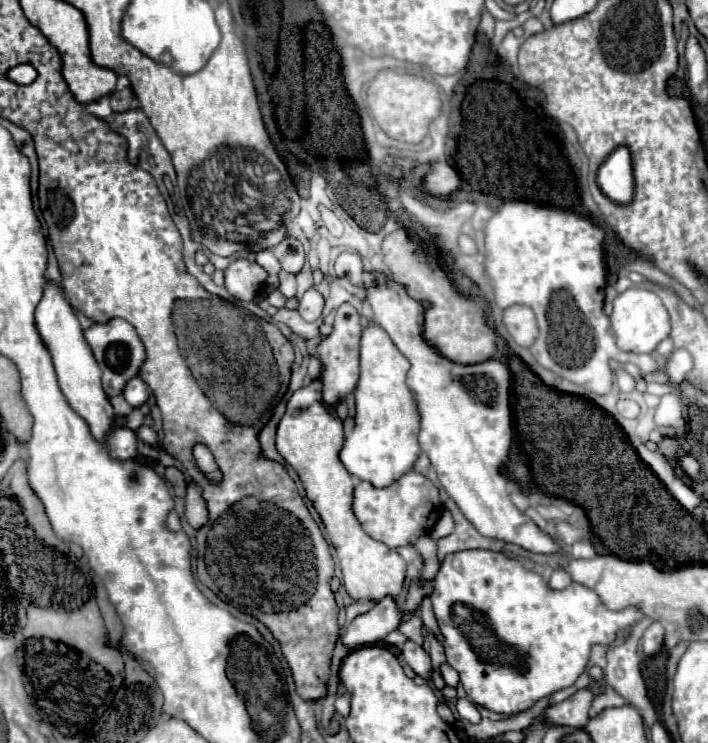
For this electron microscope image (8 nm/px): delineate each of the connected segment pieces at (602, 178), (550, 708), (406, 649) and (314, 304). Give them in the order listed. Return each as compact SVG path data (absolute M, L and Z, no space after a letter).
M617 147L597 172L597 184L605 195L617 203L633 199L633 167L627 147Z
M577 691L575 695L571 695L569 699L555 703L555 705L547 705L543 709L543 723L547 725L575 725L575 727L585 727L589 717L589 705L593 701L593 695L589 695L589 691Z
M407 641L401 649L401 657L409 663L409 667L421 675L425 681L431 681L431 673L433 673L433 665L431 665L431 655L417 643Z
M311 287L311 289L307 289L305 295L301 297L297 311L301 313L301 317L303 317L305 321L315 321L315 319L321 317L323 307L325 307L323 295L321 295L315 287Z

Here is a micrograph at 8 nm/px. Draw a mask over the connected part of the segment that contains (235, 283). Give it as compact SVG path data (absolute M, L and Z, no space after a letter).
M247 259L233 261L225 271L225 289L239 301L251 301L265 283L265 269Z

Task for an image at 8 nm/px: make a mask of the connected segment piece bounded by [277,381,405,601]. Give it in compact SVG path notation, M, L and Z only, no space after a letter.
M313 381L287 403L287 411L277 427L277 451L297 471L305 493L313 507L319 511L325 531L337 551L343 571L343 585L355 601L381 601L383 597L401 597L405 581L405 561L395 549L365 535L351 511L353 479L339 459L343 447L343 421L325 407L321 397L321 383Z

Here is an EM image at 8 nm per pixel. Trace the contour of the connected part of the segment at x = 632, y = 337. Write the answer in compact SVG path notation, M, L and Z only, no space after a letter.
M631 287L623 293L619 293L613 301L613 313L611 313L611 325L617 337L617 345L623 351L629 353L653 353L653 349L669 337L671 333L671 321L669 313L661 299L645 289L645 287Z

